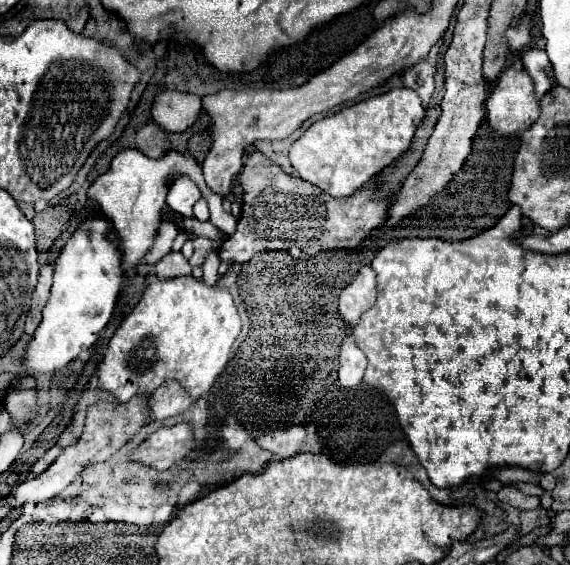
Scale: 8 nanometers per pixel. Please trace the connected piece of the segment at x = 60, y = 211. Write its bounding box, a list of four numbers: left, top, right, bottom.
[33,204,71,252]

